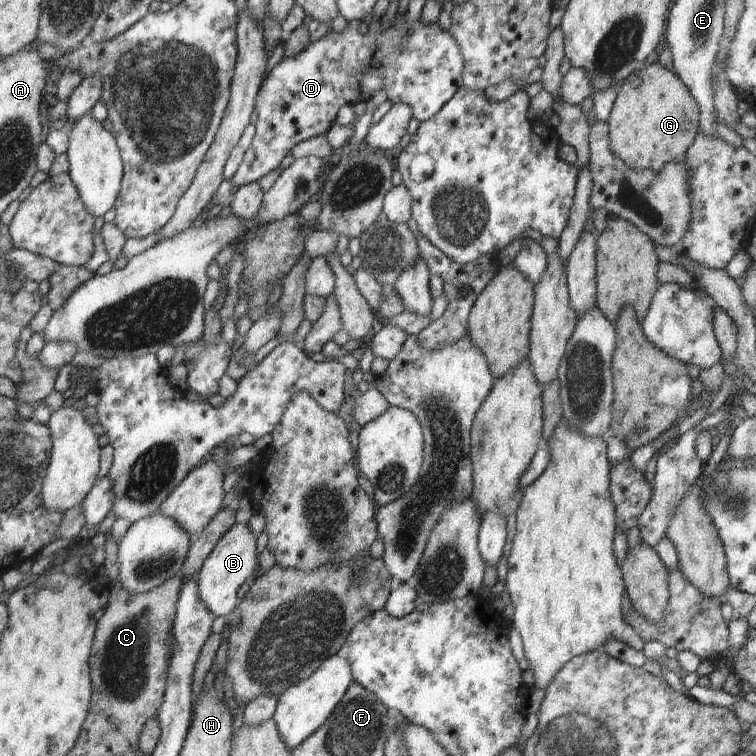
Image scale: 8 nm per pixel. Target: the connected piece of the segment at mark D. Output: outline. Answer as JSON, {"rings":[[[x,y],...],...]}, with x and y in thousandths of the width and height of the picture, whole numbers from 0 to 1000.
{"rings":[[[487,21],[485,26],[479,29],[488,30],[488,40],[484,45],[478,45],[474,38],[476,28],[467,28],[460,30],[462,34],[454,42],[444,44],[442,41],[434,42],[425,53],[419,56],[410,57],[409,61],[402,66],[396,74],[390,77],[380,77],[376,74],[373,82],[366,85],[364,90],[354,98],[353,103],[349,103],[344,120],[341,122],[339,134],[339,148],[341,148],[341,159],[339,159],[337,165],[337,180],[333,185],[331,197],[325,201],[320,216],[317,217],[316,225],[310,230],[306,237],[308,242],[310,251],[320,247],[321,245],[328,245],[332,241],[341,241],[348,233],[352,233],[356,228],[369,222],[373,212],[378,206],[385,204],[386,196],[399,187],[407,185],[409,183],[415,183],[423,180],[425,177],[433,177],[433,173],[443,164],[446,149],[454,138],[464,138],[474,135],[487,134],[500,119],[509,118],[512,120],[512,132],[521,136],[533,136],[541,139],[545,143],[546,156],[556,160],[567,159],[574,155],[579,148],[606,123],[606,119],[611,115],[611,93],[612,93],[612,78],[608,70],[608,63],[604,57],[598,52],[594,42],[585,41],[578,29],[570,33],[561,33],[556,26],[548,36],[540,36],[534,24],[525,28],[524,34],[520,34],[521,28],[517,34],[509,41],[503,42],[501,37],[505,28],[495,28],[493,21]]]}

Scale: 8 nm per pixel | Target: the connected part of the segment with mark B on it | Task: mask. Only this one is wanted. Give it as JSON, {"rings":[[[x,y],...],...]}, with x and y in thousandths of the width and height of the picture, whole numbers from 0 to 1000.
{"rings":[[[310,693],[283,722],[280,731],[271,739],[267,753],[261,758],[261,775],[265,792],[283,816],[298,817],[313,804],[315,779],[336,763],[340,745],[340,712],[323,693]]]}

